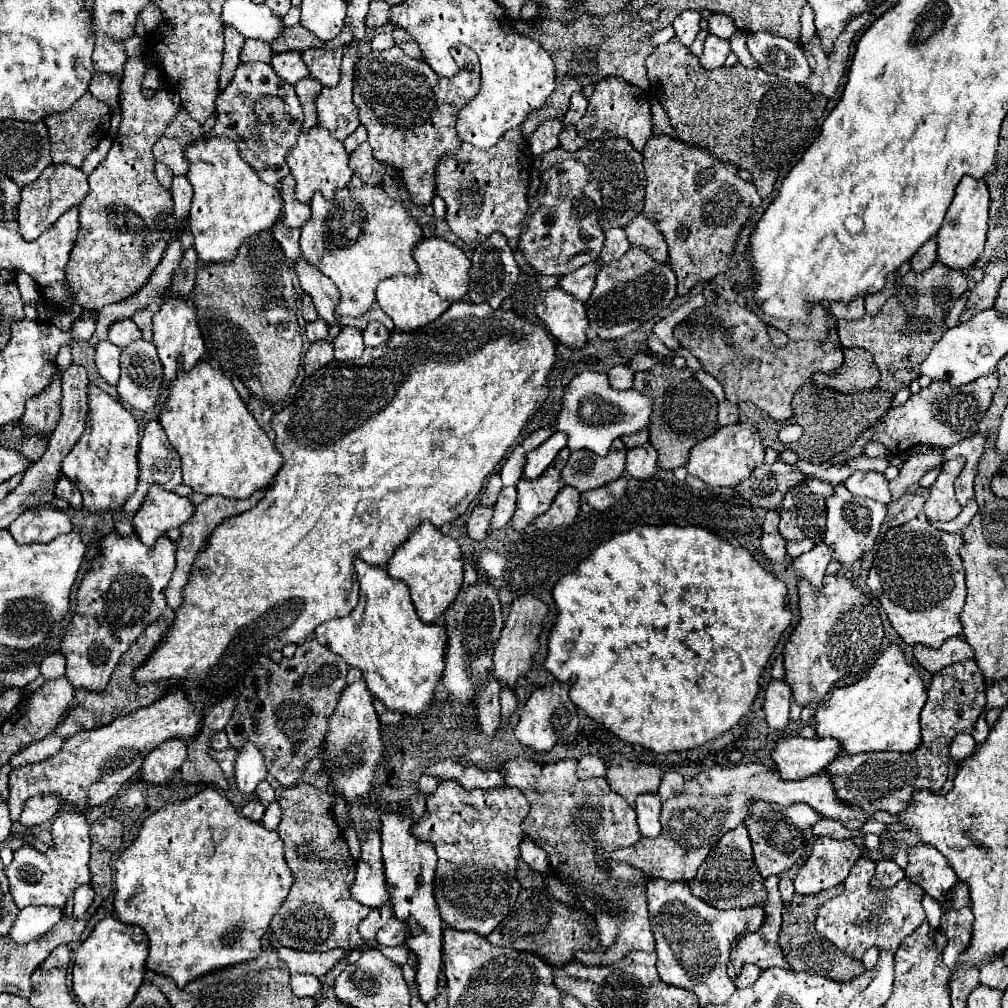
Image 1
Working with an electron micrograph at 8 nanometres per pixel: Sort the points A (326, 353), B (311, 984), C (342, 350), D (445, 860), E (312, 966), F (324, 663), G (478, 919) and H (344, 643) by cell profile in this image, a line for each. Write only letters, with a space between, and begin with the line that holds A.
A
B
C
D G
E
F
H

